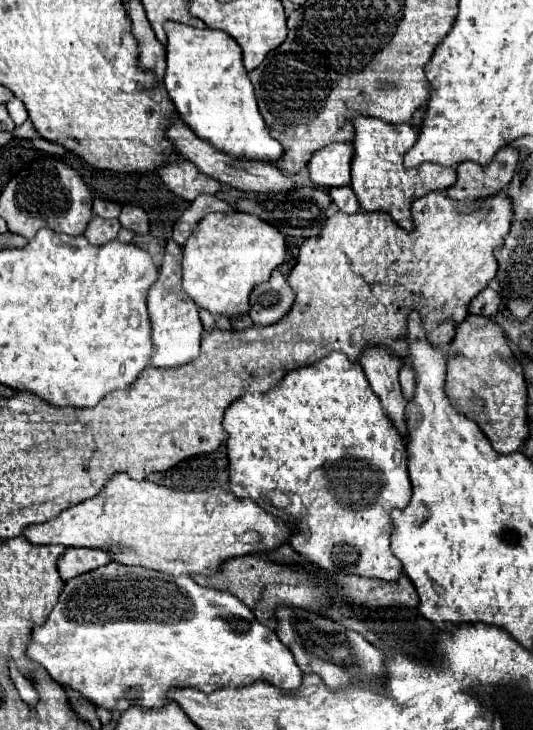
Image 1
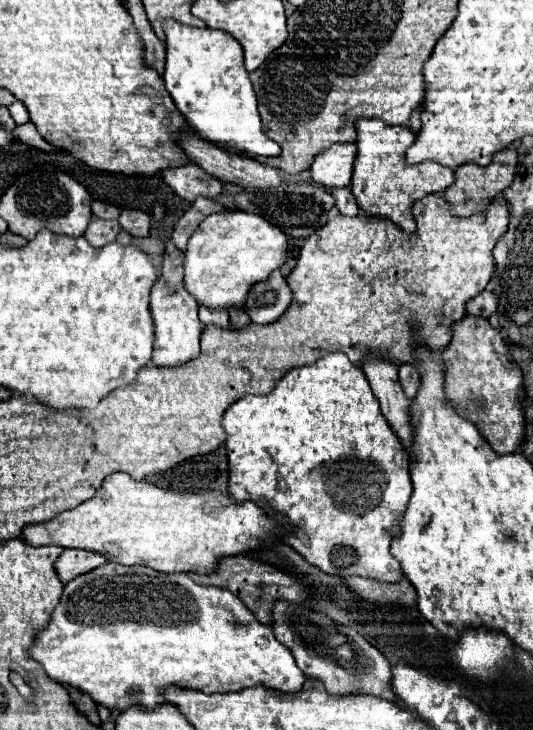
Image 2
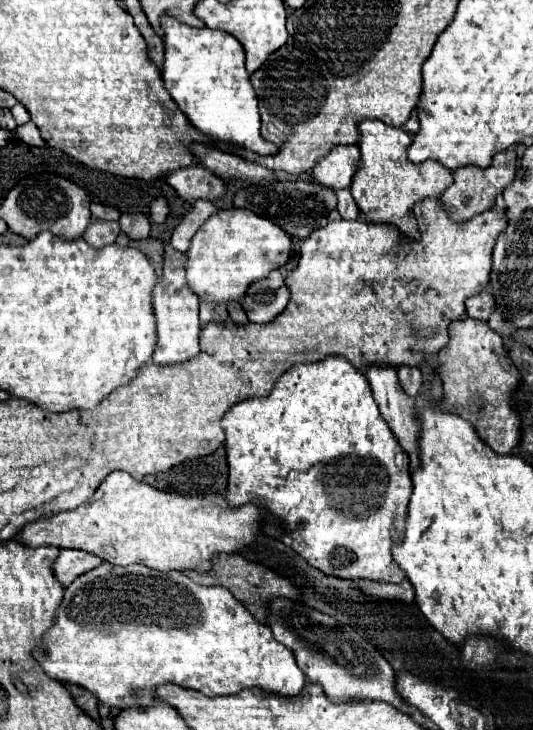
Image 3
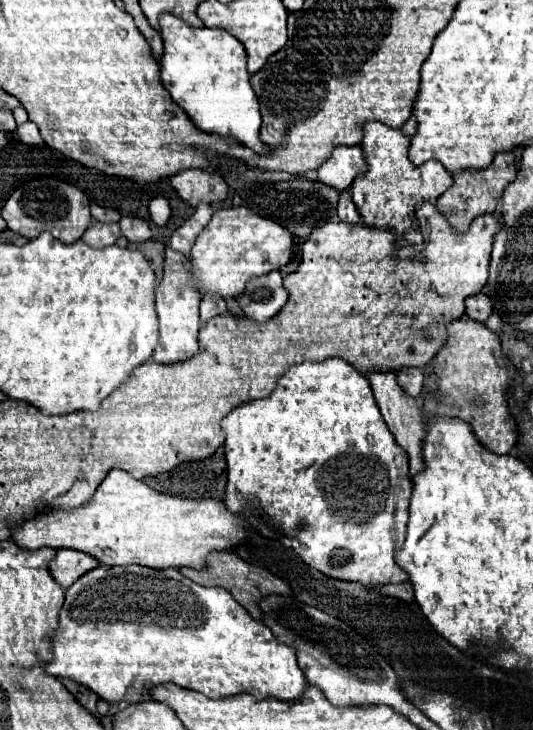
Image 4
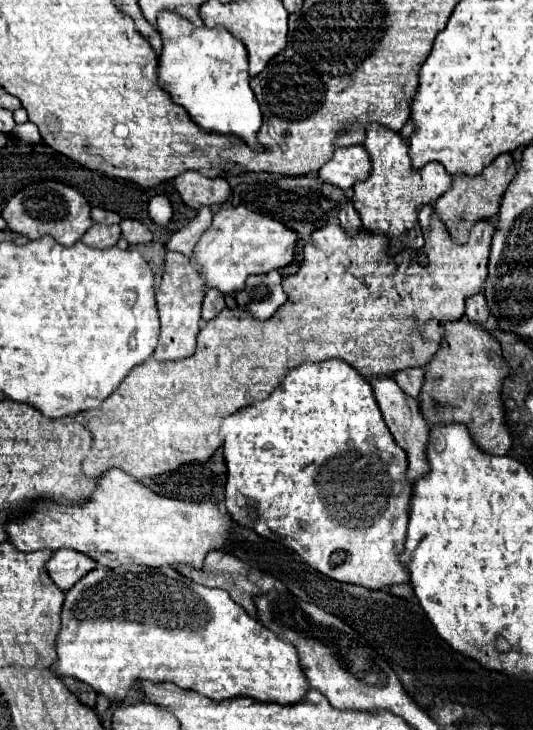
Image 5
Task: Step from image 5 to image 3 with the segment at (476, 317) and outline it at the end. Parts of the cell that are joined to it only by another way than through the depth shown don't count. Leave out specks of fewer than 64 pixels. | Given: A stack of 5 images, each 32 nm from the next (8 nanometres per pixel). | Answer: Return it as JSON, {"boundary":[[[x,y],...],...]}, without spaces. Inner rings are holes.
{"boundary":[[[480,292],[478,296],[466,300],[466,314],[470,318],[488,320],[488,316],[494,312],[494,308],[496,308],[496,302],[490,292]]]}

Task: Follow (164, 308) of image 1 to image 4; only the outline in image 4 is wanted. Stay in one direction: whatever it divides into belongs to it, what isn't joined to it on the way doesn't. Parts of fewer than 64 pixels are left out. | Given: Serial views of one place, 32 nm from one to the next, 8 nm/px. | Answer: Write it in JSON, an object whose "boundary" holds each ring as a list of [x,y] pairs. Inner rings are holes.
{"boundary":[[[166,246],[164,276],[156,288],[156,314],[158,314],[158,322],[160,322],[160,340],[158,340],[158,346],[152,356],[154,362],[160,362],[160,364],[184,362],[184,360],[196,356],[196,352],[198,352],[198,330],[200,330],[198,304],[200,304],[202,296],[192,286],[188,272],[190,272],[188,256]]]}

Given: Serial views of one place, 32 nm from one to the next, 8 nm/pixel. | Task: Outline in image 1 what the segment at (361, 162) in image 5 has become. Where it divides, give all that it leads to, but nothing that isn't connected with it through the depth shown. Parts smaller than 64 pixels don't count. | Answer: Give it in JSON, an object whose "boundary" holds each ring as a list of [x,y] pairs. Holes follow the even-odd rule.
{"boundary":[[[330,144],[312,154],[308,162],[310,180],[316,186],[346,186],[350,184],[350,160],[352,144]]]}

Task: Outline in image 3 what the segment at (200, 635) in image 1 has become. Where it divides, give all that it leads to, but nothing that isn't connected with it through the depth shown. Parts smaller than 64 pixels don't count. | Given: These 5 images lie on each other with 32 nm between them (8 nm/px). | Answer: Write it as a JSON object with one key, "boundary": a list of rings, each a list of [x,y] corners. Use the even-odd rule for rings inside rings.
{"boundary":[[[104,562],[102,566],[78,576],[66,590],[64,590],[64,600],[60,604],[60,608],[56,610],[54,616],[54,624],[52,628],[48,628],[48,632],[44,632],[42,636],[42,644],[40,648],[36,648],[32,652],[32,656],[42,664],[42,668],[46,670],[46,674],[58,682],[70,682],[76,684],[80,688],[86,688],[88,692],[92,692],[98,702],[110,706],[110,708],[130,708],[130,706],[152,706],[158,696],[156,696],[156,688],[160,684],[176,684],[182,688],[190,688],[190,690],[198,690],[206,696],[224,696],[224,694],[238,694],[244,688],[260,688],[272,694],[280,694],[280,696],[296,696],[302,692],[304,684],[306,684],[306,676],[302,674],[302,670],[296,666],[294,654],[290,648],[286,648],[284,644],[280,644],[274,636],[272,630],[266,624],[256,622],[254,616],[250,616],[250,612],[244,608],[244,604],[240,604],[232,592],[228,592],[226,588],[220,586],[200,586],[196,582],[192,582],[186,574],[182,572],[158,572],[146,566],[114,566]]]}

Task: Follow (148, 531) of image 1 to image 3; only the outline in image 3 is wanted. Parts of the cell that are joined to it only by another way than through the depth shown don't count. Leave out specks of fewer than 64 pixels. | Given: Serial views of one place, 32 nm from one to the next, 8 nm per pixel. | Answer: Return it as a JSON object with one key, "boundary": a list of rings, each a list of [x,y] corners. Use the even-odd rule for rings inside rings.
{"boundary":[[[116,470],[104,478],[88,502],[52,518],[30,522],[16,538],[30,548],[58,546],[86,550],[118,566],[144,564],[162,572],[210,572],[214,556],[222,552],[236,554],[256,544],[262,534],[260,510],[254,504],[234,508],[224,494],[216,492],[204,496],[164,492],[134,480],[128,472]]]}

